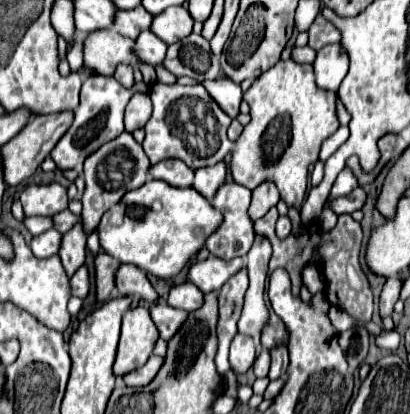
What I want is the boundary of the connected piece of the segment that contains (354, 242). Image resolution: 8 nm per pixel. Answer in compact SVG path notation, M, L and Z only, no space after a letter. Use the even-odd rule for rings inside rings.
M272 207L260 221L254 223L254 229L260 233L260 235L266 235L270 237L270 243L274 247L274 253L272 253L272 259L268 265L268 277L274 269L282 267L288 271L288 275L291 280L291 291L295 297L300 296L300 288L302 286L302 269L306 263L316 263L316 265L324 265L322 267L322 275L326 277L328 281L328 291L332 289L336 299L338 299L338 307L342 307L348 315L360 319L360 321L370 321L372 317L372 291L370 291L370 285L368 285L368 279L364 275L364 271L360 269L360 245L362 245L362 229L360 229L360 223L354 221L350 215L340 215L338 217L338 223L332 231L322 231L316 223L310 225L310 227L304 227L302 233L298 237L294 235L288 235L286 239L278 239L276 237L276 231L274 231L274 225L278 221L278 211L276 207Z

